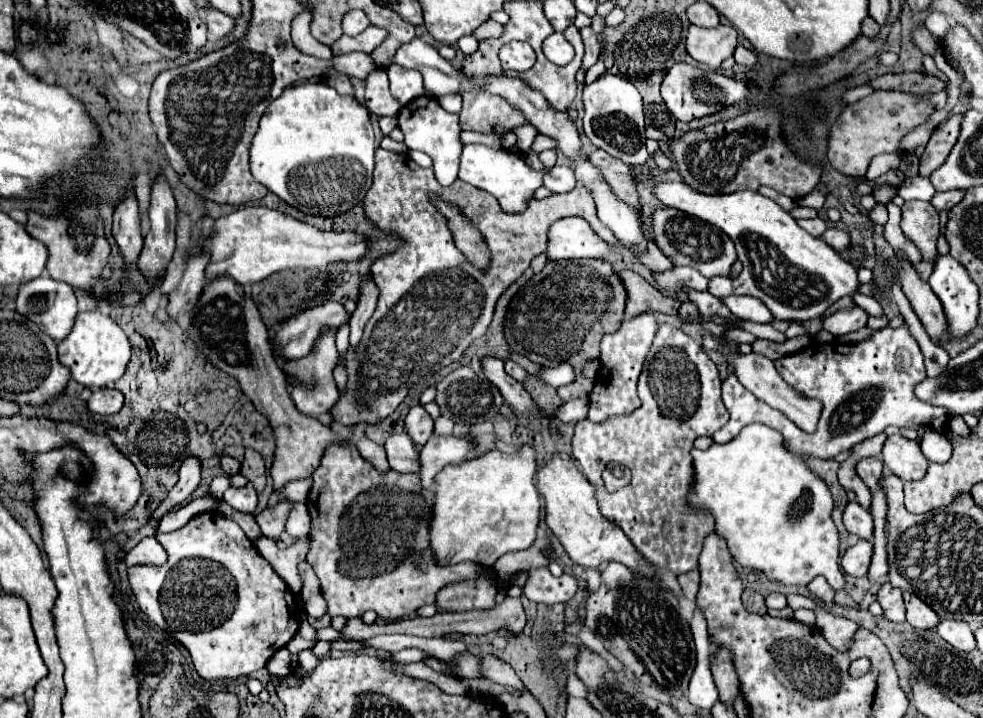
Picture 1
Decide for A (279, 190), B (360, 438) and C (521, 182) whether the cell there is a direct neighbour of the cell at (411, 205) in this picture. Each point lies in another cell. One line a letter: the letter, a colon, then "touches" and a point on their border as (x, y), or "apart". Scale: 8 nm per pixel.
A: touches (373, 175)
B: touches (357, 423)
C: touches (494, 196)

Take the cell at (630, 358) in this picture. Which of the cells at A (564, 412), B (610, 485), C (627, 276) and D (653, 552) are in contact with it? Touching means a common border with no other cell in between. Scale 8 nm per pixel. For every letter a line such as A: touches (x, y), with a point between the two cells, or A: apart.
A: touches (588, 408)
B: apart
C: touches (637, 315)
D: touches (636, 387)

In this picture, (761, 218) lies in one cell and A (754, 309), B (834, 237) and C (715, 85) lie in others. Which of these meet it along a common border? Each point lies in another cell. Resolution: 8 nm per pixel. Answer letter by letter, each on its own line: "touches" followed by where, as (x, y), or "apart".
A: touches (754, 297)
B: touches (829, 245)
C: apart

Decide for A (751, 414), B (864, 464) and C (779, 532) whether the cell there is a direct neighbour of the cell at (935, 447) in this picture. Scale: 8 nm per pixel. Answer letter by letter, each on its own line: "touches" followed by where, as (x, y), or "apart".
A: touches (935, 430)
B: apart
C: apart

